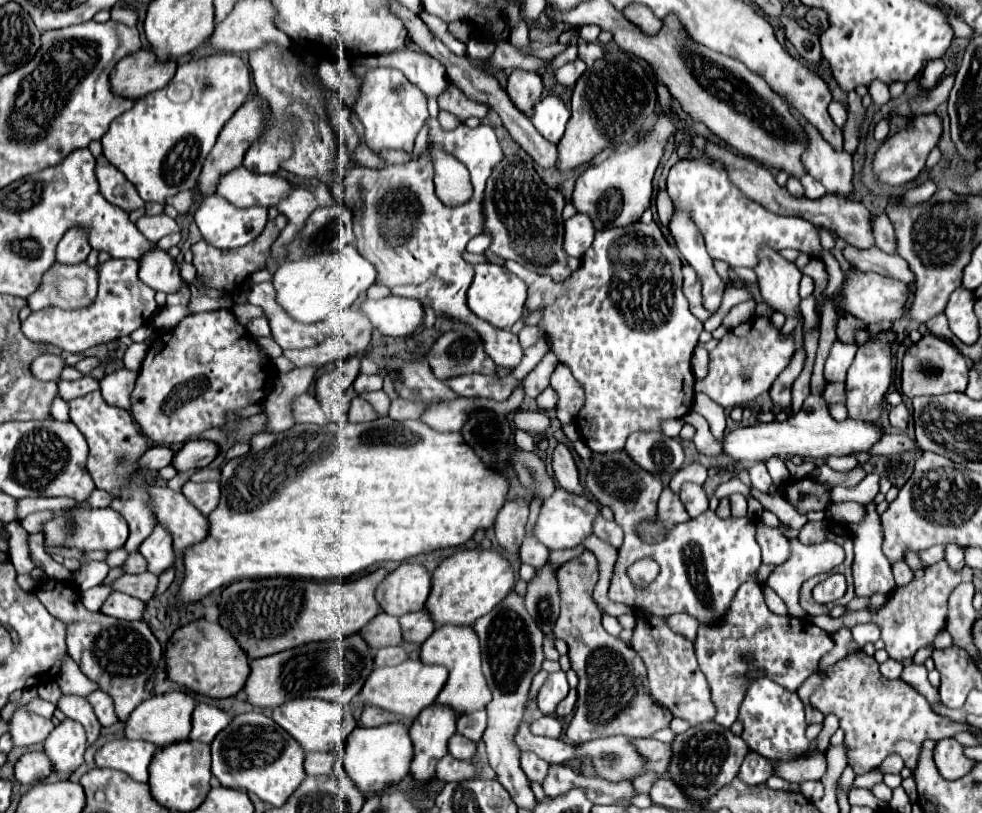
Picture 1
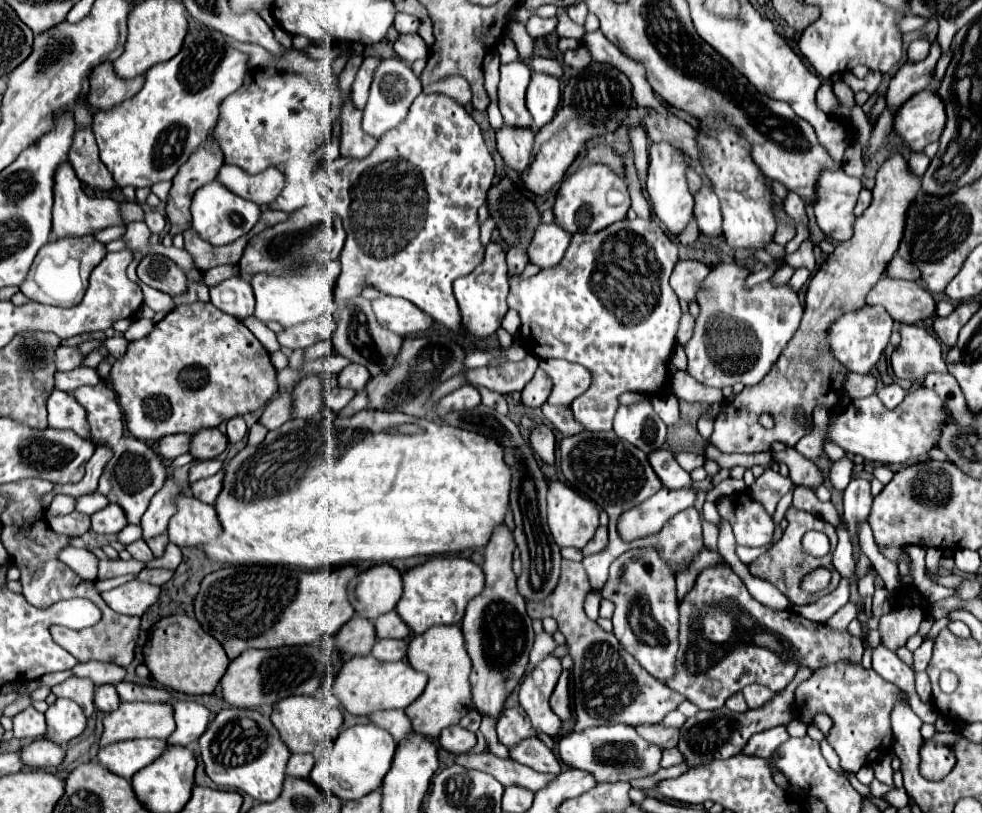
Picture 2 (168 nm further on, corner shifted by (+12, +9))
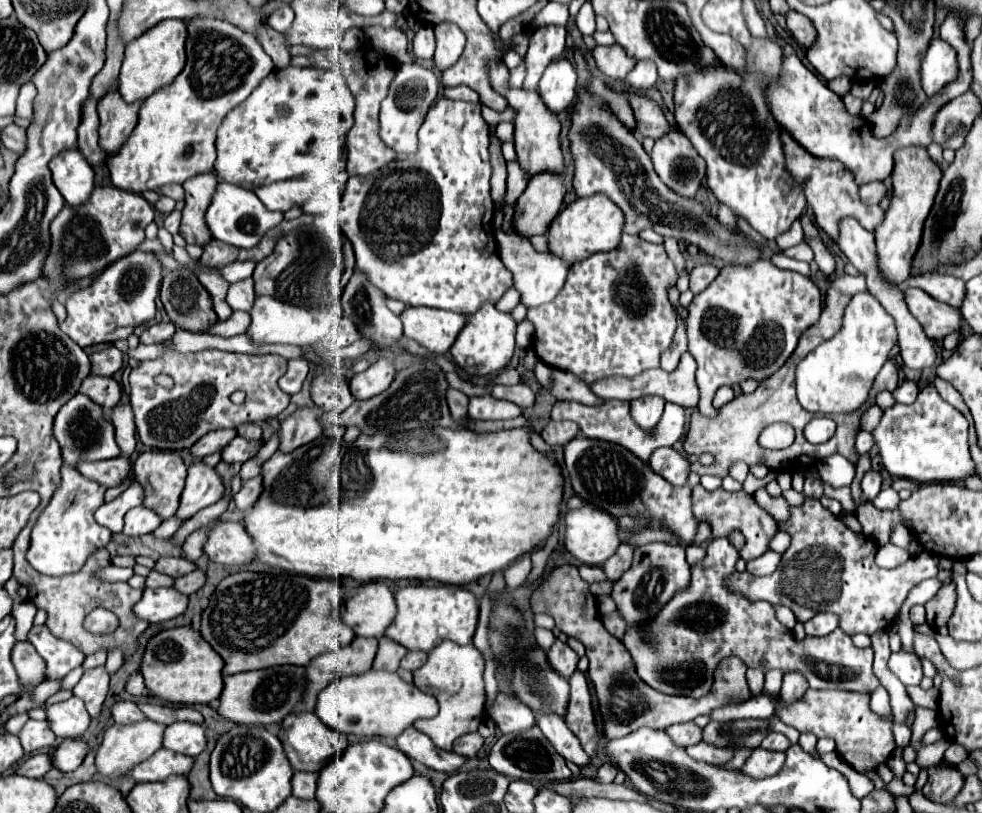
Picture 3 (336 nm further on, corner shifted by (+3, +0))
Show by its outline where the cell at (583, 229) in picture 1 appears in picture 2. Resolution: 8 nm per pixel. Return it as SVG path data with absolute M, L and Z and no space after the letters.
M557 223L539 225L535 229L535 235L533 235L529 247L525 249L529 263L537 265L539 269L555 267L563 259L563 253L567 249L569 241L571 241L571 235L567 231L563 231Z

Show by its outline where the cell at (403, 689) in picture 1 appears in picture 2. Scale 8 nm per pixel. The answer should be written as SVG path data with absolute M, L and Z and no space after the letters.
M373 655L351 657L347 663L343 663L335 677L325 681L327 693L331 693L351 715L359 717L369 717L373 711L379 709L405 709L423 693L425 685L427 675L411 669L409 663L383 663L377 661Z

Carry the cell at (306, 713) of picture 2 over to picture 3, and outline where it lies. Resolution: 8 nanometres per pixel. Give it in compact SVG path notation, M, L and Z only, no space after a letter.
M314 712L288 714L288 718L284 718L284 722L280 724L278 738L284 744L284 750L286 750L286 756L292 764L292 768L304 770L304 772L320 772L330 760L340 756L348 746L346 736L338 734L330 726L324 726L324 722L320 722L320 718Z

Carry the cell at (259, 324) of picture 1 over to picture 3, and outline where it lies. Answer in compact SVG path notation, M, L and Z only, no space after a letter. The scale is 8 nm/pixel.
M246 278L246 280L242 280L242 282L230 284L226 302L228 302L228 306L230 306L232 310L250 312L254 300L256 300L256 294L254 294L254 286L252 286L252 278Z

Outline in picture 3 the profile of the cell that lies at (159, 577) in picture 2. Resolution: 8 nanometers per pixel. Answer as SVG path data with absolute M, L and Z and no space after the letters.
M196 568L194 572L176 578L172 588L174 588L174 590L180 590L180 594L192 594L192 592L196 592L198 588L202 588L204 582L206 582L206 574Z

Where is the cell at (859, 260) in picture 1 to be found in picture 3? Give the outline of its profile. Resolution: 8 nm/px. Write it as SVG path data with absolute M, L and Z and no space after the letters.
M910 274L910 288L920 288L928 292L932 298L960 308L964 300L964 282L954 276L938 276L938 274Z

